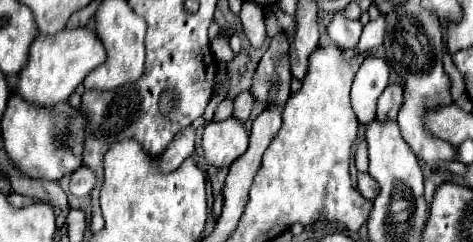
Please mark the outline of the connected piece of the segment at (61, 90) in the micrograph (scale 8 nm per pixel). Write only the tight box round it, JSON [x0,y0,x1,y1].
[16,28,106,108]

